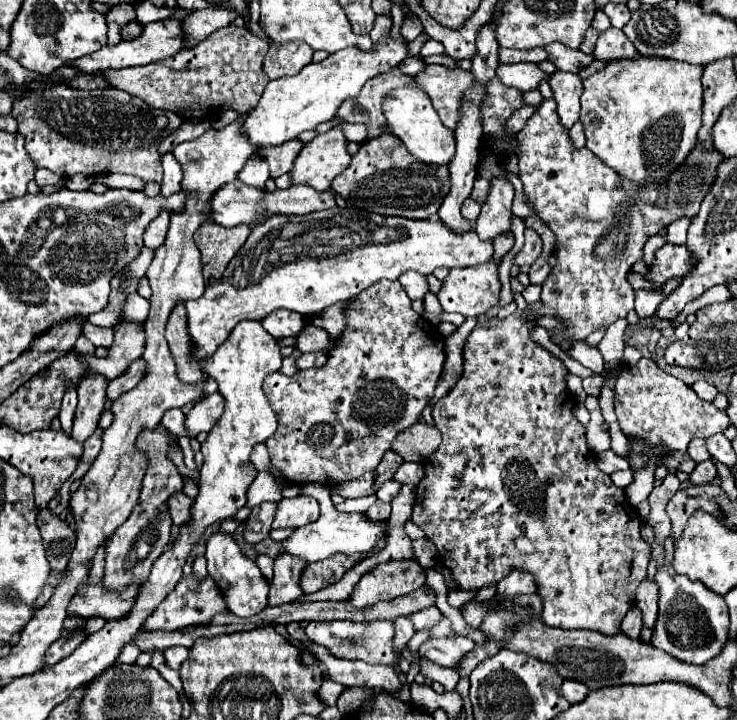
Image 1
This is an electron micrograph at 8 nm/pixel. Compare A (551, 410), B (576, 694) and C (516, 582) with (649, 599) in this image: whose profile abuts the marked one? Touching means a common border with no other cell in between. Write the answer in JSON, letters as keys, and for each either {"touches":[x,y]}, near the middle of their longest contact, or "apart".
{"A":{"touches":[636,591]},"B":"apart","C":"apart"}

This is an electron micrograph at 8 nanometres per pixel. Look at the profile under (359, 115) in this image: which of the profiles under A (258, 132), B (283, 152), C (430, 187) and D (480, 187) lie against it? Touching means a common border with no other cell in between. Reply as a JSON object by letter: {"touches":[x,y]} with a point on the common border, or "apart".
{"A":{"touches":[362,87]},"B":"apart","C":{"touches":[377,136]},"D":"apart"}

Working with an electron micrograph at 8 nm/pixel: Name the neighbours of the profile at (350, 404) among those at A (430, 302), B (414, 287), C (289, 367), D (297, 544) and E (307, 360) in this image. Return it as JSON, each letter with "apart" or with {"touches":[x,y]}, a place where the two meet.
{"A":{"touches":[430,323]},"B":{"touches":[404,290]},"C":{"touches":[287,375]},"D":{"touches":[314,482]},"E":{"touches":[315,367]}}

